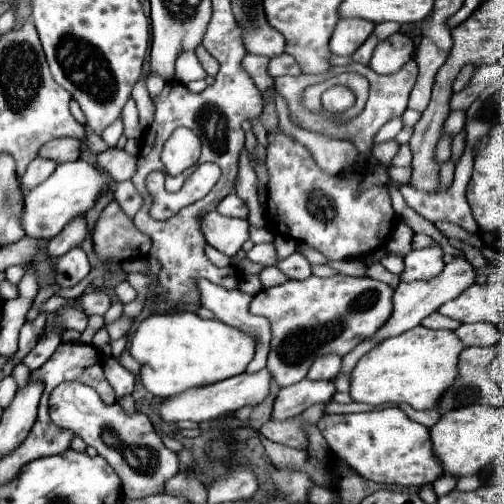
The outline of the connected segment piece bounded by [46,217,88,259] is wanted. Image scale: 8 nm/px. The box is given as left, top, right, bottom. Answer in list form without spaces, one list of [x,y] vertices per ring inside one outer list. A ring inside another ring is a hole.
[[[76,217],[76,221],[68,223],[60,235],[56,235],[54,239],[50,239],[50,243],[46,247],[46,257],[56,259],[62,253],[66,253],[68,249],[78,247],[82,243],[82,239],[86,237],[86,233],[88,233],[88,229],[86,229],[84,217]]]

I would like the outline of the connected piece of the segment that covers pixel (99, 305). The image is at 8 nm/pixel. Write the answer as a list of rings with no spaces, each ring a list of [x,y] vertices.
[[[92,289],[92,291],[86,291],[82,297],[80,297],[80,303],[82,303],[82,309],[88,317],[92,315],[104,315],[108,309],[110,309],[110,299],[104,291],[100,289]]]

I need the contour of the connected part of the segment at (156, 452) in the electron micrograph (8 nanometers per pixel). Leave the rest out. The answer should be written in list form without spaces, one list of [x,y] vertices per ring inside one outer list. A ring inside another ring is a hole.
[[[68,381],[52,391],[50,419],[58,427],[72,429],[86,445],[92,445],[98,455],[110,463],[120,481],[124,479],[122,491],[130,499],[142,499],[162,493],[164,481],[178,473],[178,455],[162,443],[146,415],[126,415],[118,403],[104,405],[98,393],[84,383]]]

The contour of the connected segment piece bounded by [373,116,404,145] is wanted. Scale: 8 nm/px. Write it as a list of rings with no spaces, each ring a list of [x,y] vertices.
[[[401,116],[392,119],[391,121],[387,122],[376,134],[373,145],[395,139],[395,137],[402,130],[403,127],[404,126]]]

